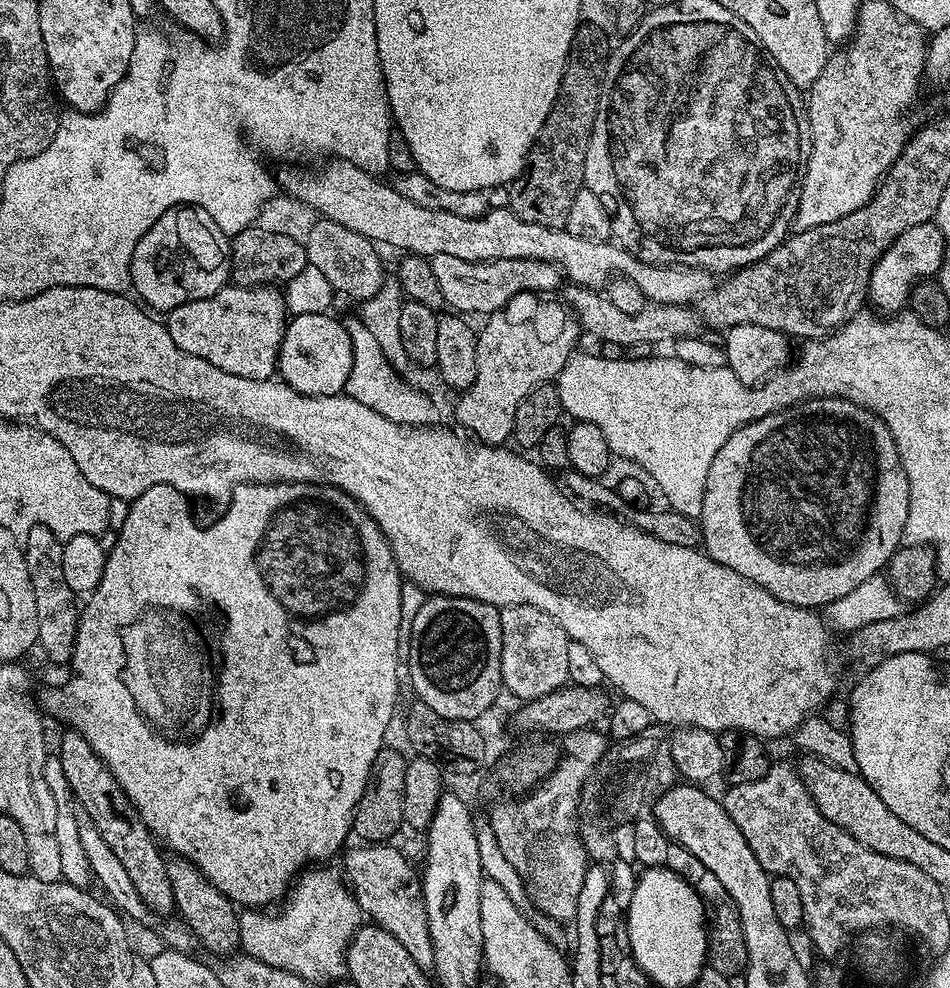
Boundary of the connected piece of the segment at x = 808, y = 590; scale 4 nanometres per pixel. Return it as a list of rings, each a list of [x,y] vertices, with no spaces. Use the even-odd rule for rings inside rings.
[[[819,396],[817,400],[803,400],[801,404],[790,406],[786,410],[778,410],[774,414],[766,414],[766,418],[758,418],[754,422],[750,422],[746,426],[742,426],[738,430],[734,430],[734,434],[730,434],[730,438],[726,438],[722,450],[718,450],[718,454],[714,454],[714,462],[710,466],[710,474],[706,474],[706,490],[702,498],[702,514],[698,518],[700,531],[702,533],[702,548],[706,555],[714,562],[718,562],[722,566],[730,566],[730,570],[734,570],[738,574],[742,574],[742,578],[750,578],[750,582],[754,582],[758,586],[762,586],[762,590],[766,590],[770,594],[774,594],[774,598],[778,598],[782,602],[790,602],[799,608],[811,608],[813,610],[827,609],[828,605],[835,602],[838,598],[843,598],[846,594],[850,594],[850,590],[854,590],[854,586],[860,586],[862,582],[866,582],[866,578],[883,573],[888,567],[889,560],[899,548],[904,539],[904,530],[906,528],[906,514],[910,510],[910,486],[906,478],[906,470],[902,470],[902,462],[898,454],[898,448],[894,446],[894,438],[890,434],[890,430],[886,426],[886,422],[882,418],[863,408],[861,404],[855,404],[849,400],[843,400],[837,396]]]

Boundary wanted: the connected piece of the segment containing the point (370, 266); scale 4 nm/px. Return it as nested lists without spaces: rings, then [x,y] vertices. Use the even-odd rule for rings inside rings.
[[[319,217],[308,236],[303,240],[304,249],[307,250],[307,260],[309,265],[317,268],[327,280],[330,281],[335,293],[356,298],[358,302],[370,299],[378,292],[386,279],[386,273],[382,268],[382,262],[378,256],[379,249],[371,240],[357,231],[350,230],[349,227],[342,226],[341,223],[334,222],[332,219]]]

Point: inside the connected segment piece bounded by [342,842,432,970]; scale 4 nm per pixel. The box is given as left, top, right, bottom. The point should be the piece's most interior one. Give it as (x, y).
(380, 878)

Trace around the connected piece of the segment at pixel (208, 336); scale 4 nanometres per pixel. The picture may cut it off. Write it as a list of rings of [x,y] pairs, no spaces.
[[[225,286],[218,289],[210,298],[186,302],[166,316],[168,333],[170,338],[174,338],[174,346],[178,346],[178,350],[186,350],[186,354],[194,354],[194,358],[202,358],[210,362],[210,366],[226,370],[226,374],[238,374],[238,378],[251,380],[271,380],[277,375],[276,363],[284,337],[284,325],[289,323],[289,320],[290,313],[285,304],[284,293],[276,286],[259,288]]]

